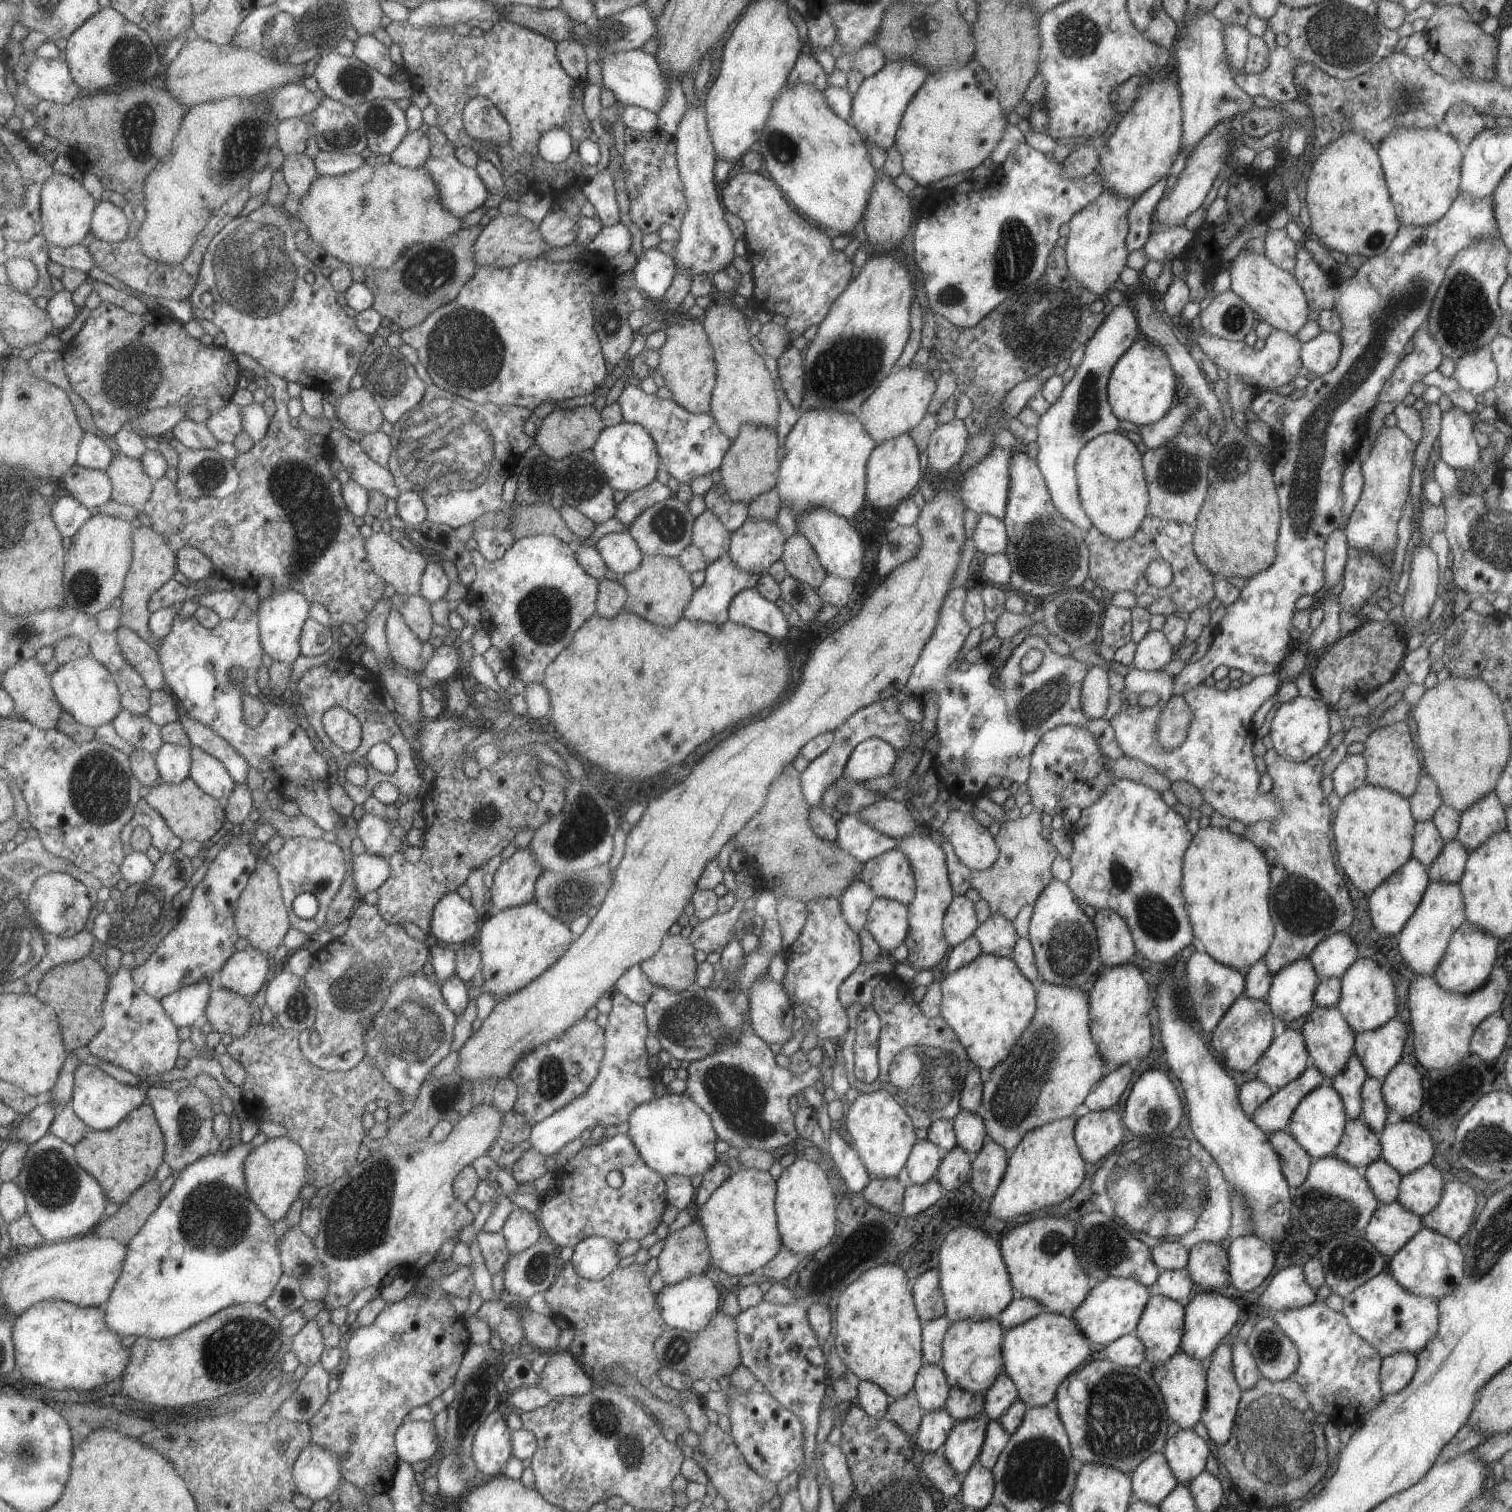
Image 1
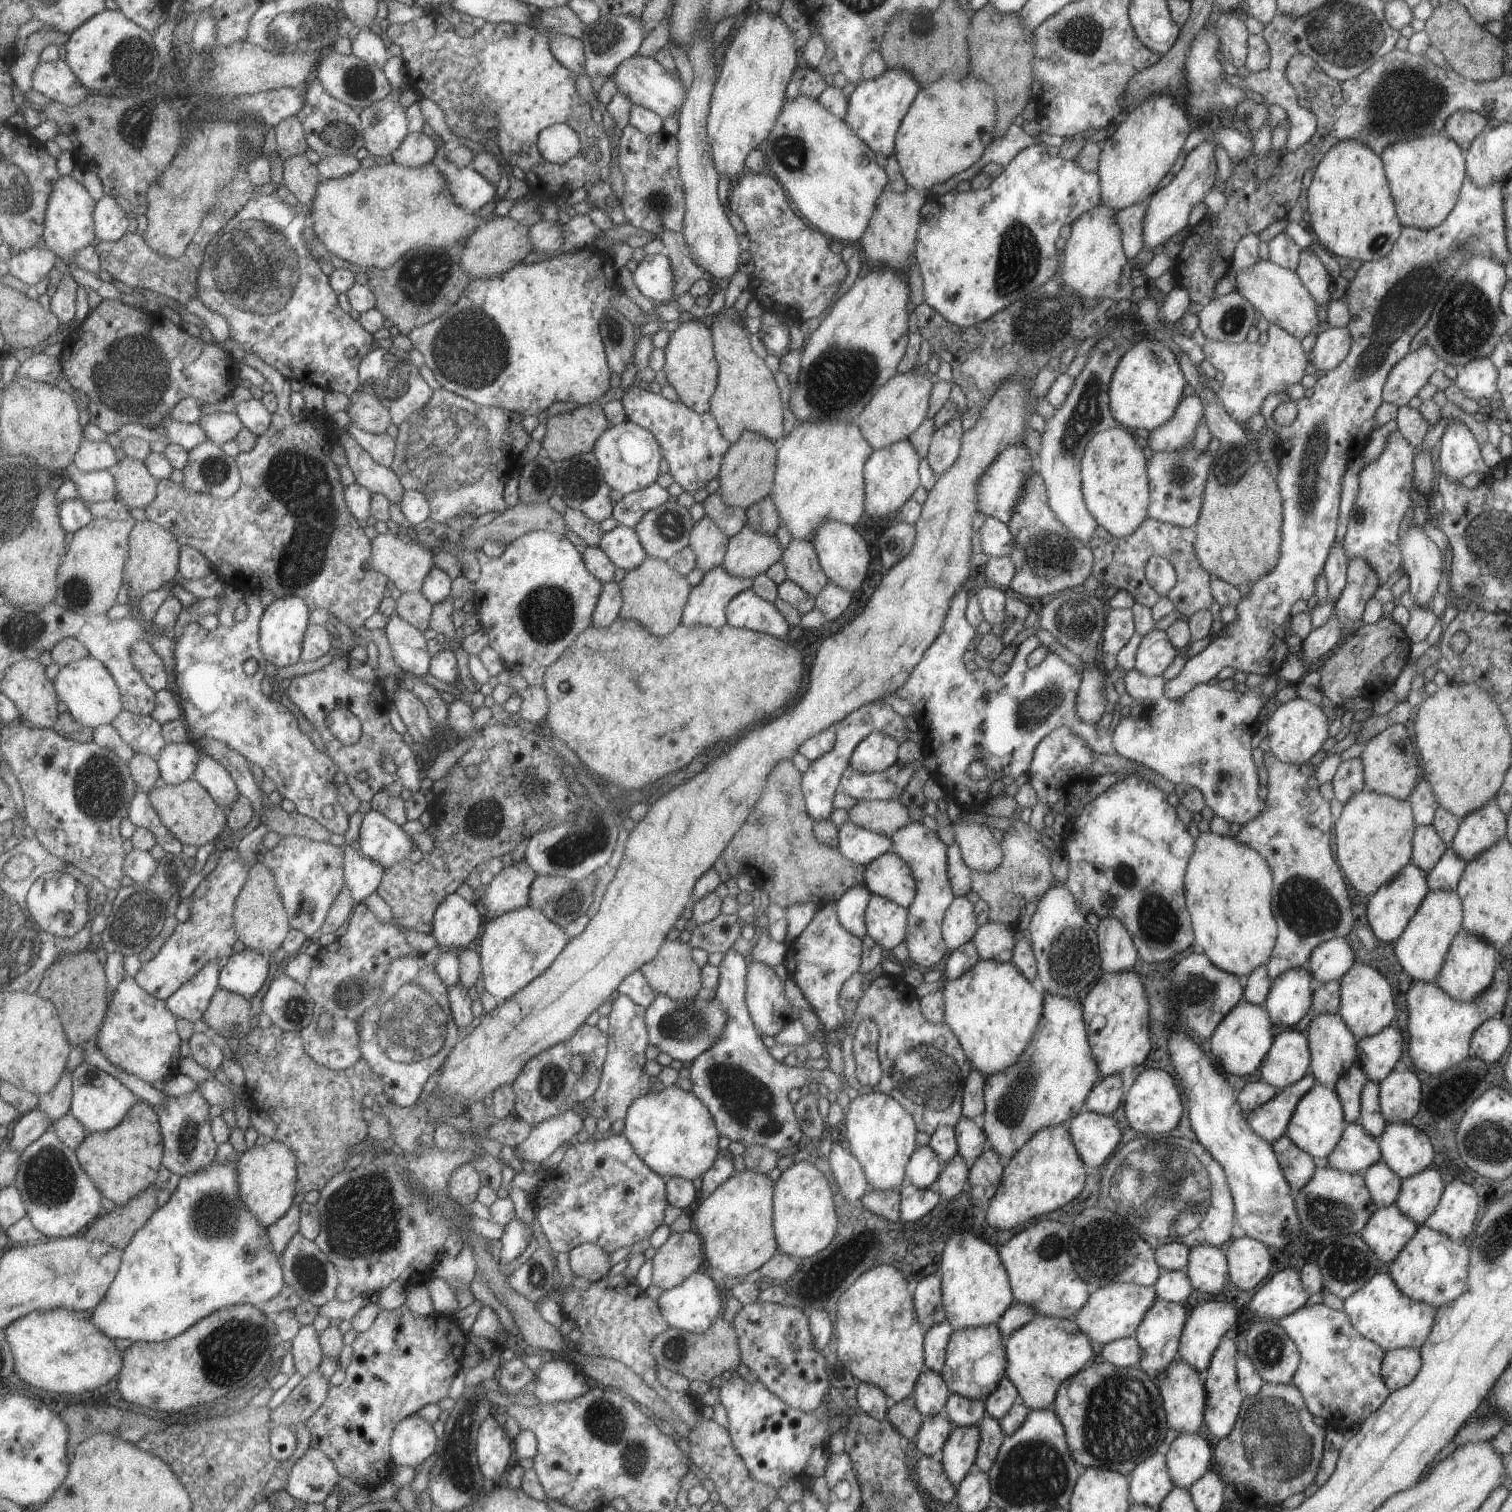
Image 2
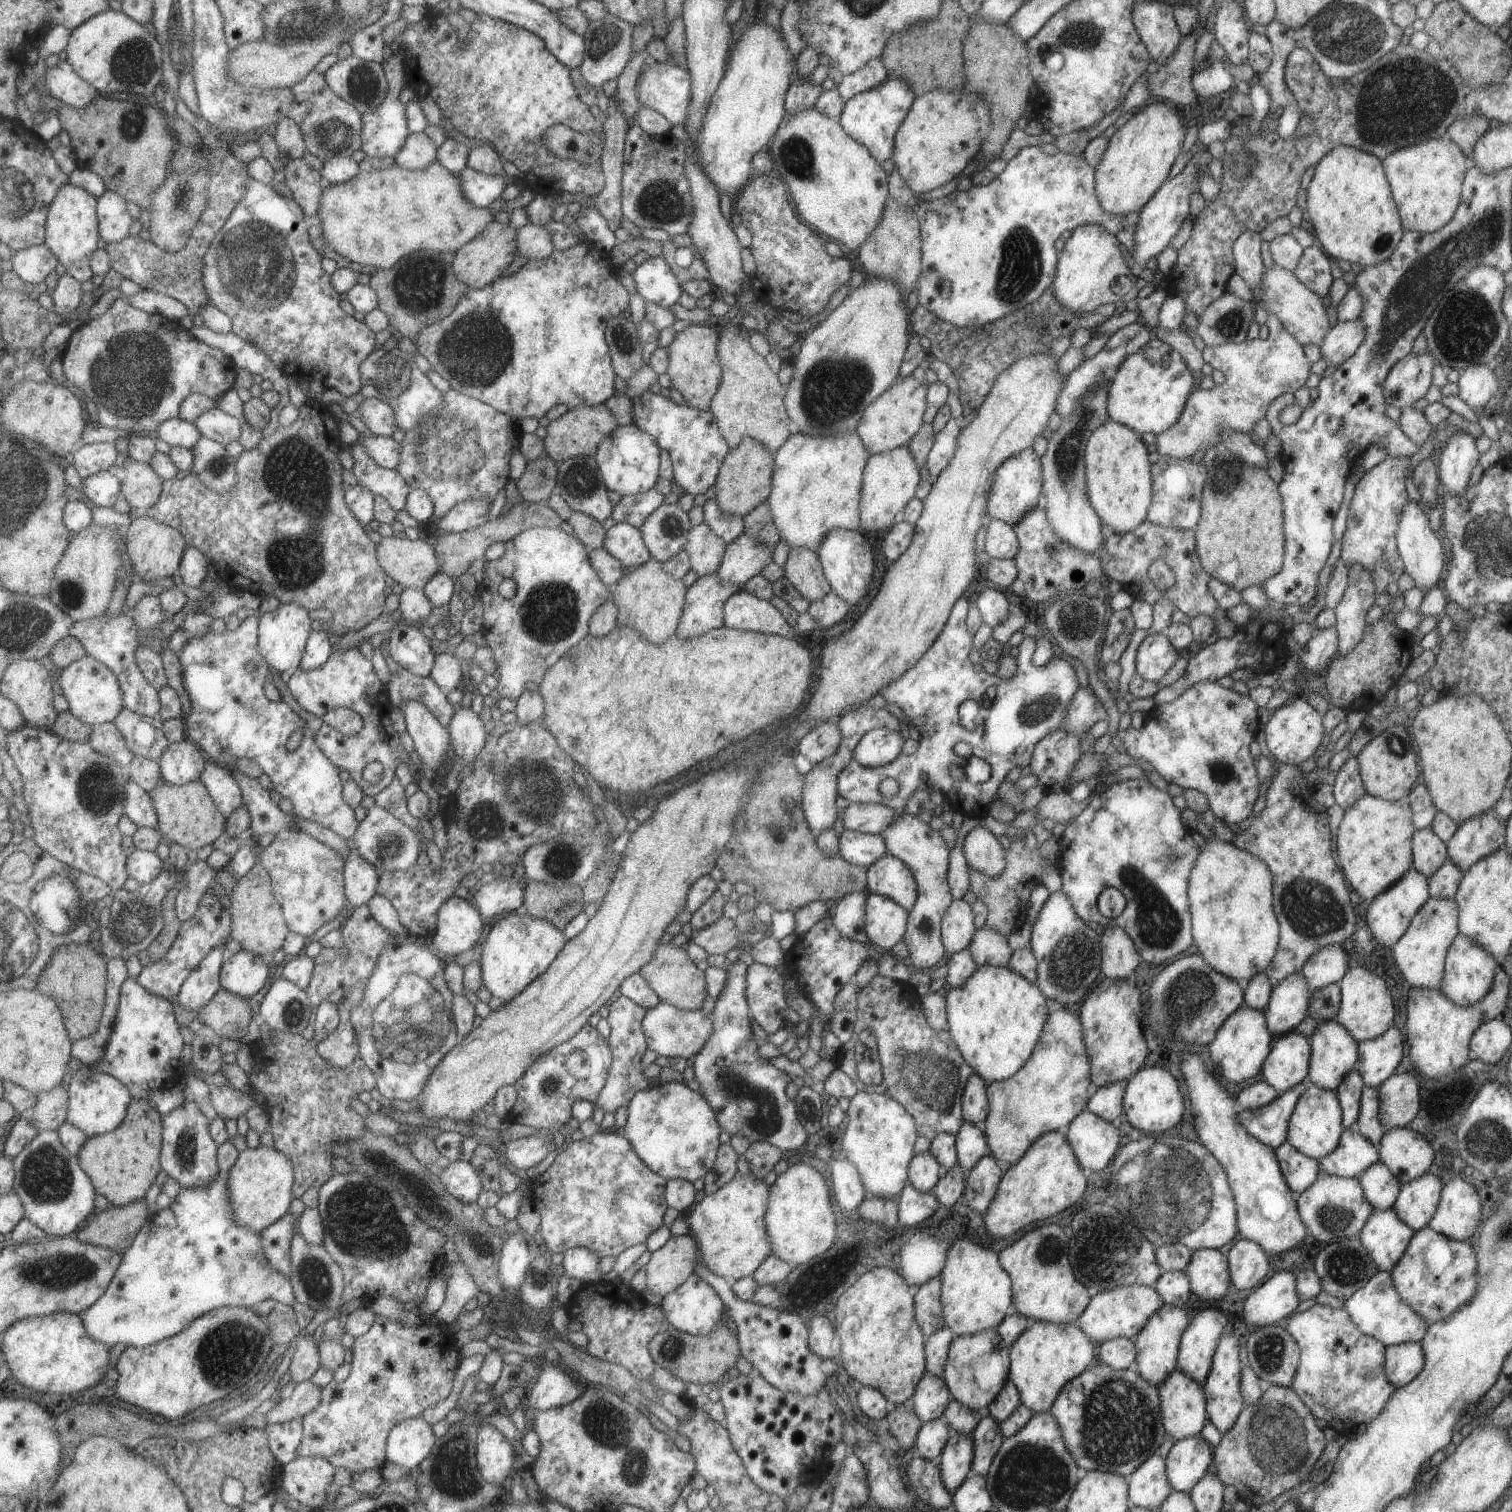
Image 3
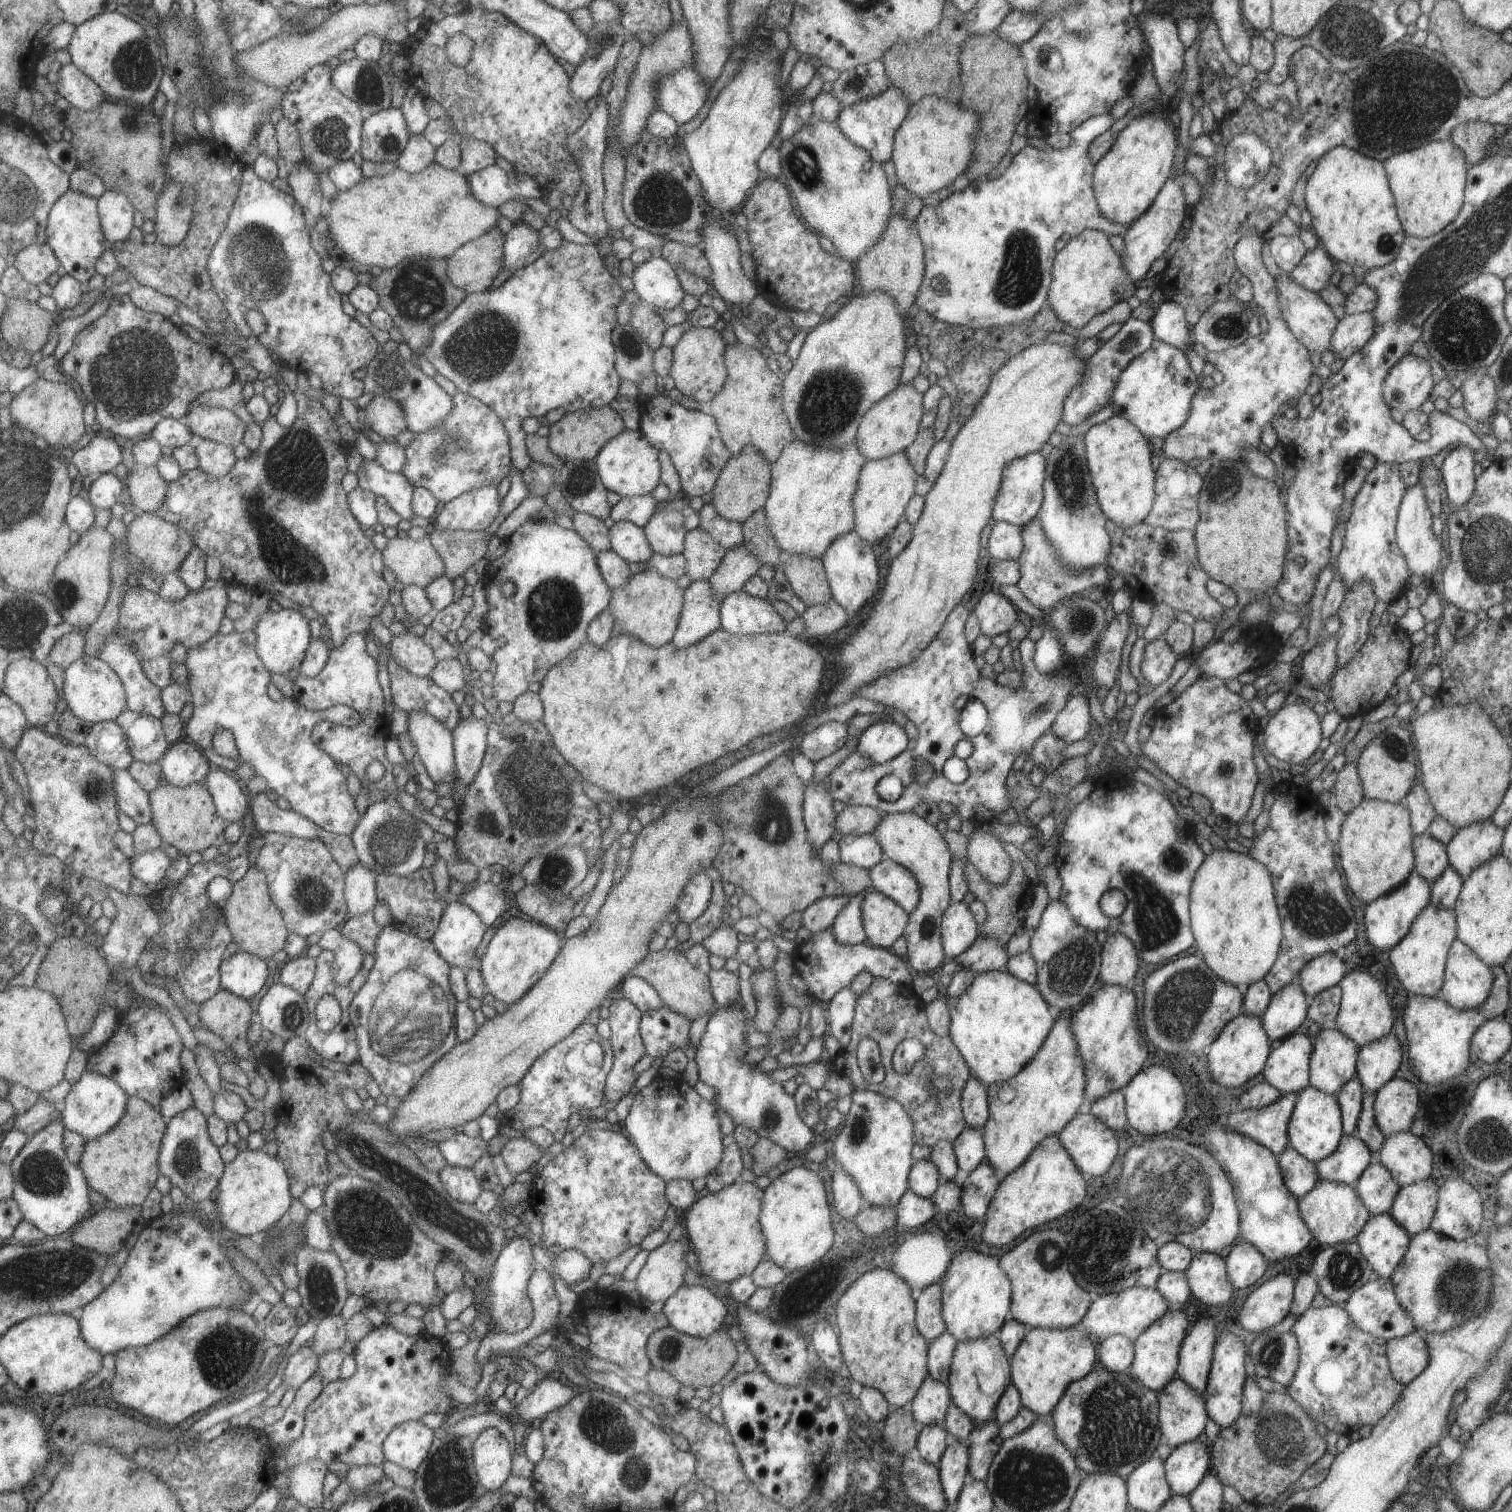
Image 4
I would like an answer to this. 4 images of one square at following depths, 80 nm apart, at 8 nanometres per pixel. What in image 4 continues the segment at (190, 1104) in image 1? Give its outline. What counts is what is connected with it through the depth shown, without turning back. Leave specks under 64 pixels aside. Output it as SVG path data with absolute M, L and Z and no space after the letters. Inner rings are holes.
M195 1106L168 1122L160 1152L160 1169L195 1204L211 1199L217 1190L226 1164L209 1134L208 1117Z

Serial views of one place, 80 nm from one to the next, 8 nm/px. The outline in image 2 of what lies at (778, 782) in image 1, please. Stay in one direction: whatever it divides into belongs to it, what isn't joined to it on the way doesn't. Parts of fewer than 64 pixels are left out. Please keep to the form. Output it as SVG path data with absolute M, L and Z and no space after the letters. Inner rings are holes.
M791 760L777 761L746 821L720 852L729 877L737 878L757 866L759 848L757 882L767 886L770 902L782 909L800 902L811 902L817 907L834 903L852 886L864 885L864 866L848 861L837 847L821 844L814 837L814 822L806 813L800 782L800 772Z

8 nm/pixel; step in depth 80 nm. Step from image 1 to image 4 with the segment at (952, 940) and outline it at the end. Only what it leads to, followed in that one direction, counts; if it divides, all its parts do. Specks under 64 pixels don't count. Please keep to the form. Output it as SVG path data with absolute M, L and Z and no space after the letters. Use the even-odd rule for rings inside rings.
M963 902L950 903L940 925L944 955L953 959L962 954L975 941L978 930L973 914Z

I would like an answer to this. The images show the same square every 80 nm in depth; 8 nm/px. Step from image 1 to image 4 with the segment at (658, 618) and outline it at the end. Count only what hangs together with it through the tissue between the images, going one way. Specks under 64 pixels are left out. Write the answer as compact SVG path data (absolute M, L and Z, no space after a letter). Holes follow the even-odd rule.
M653 568L632 574L625 586L611 591L607 608L613 616L611 637L629 634L653 648L669 644L676 631L682 604L682 590L673 579L663 578Z

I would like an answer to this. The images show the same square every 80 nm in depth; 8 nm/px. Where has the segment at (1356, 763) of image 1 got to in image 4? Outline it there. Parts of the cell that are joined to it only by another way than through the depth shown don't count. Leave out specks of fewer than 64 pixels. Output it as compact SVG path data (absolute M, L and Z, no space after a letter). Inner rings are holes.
M1346 763L1337 773L1337 778L1331 791L1334 792L1337 808L1345 814L1353 810L1364 799L1356 763Z

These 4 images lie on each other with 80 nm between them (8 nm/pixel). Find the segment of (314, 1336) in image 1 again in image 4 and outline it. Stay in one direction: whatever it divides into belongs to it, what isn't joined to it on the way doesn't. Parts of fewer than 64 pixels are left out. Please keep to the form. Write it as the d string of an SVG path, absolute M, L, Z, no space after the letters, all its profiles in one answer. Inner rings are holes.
M312 1346L300 1348L288 1359L286 1369L282 1373L283 1385L286 1389L299 1391L319 1371L320 1356Z

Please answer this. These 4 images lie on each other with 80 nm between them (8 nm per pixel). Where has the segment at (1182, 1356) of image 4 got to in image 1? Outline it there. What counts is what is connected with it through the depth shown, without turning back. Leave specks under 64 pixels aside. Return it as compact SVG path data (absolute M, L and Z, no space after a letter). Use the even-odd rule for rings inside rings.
M1205 1289L1195 1294L1183 1307L1184 1323L1180 1350L1201 1361L1204 1367L1207 1367L1210 1354L1219 1345L1219 1340L1231 1330L1231 1327L1238 1320L1239 1308L1237 1308L1237 1304L1231 1298L1222 1296L1214 1291L1206 1291Z

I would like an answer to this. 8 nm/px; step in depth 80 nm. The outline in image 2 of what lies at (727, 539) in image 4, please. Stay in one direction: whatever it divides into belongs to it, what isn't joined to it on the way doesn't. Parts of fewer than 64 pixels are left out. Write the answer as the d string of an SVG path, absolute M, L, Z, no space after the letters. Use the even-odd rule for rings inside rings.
M719 490L706 496L704 501L704 514L717 525L717 528L728 538L737 534L741 527L746 524L746 512L739 507L727 506L722 501Z

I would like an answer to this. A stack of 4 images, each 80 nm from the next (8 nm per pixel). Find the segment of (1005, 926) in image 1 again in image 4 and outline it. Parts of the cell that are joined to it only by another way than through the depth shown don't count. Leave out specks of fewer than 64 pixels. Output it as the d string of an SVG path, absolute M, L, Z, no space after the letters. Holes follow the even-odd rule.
M979 935L962 954L957 954L957 957L953 958L953 962L965 966L975 975L1003 970L1007 960L1006 946L999 944L995 938L983 938Z

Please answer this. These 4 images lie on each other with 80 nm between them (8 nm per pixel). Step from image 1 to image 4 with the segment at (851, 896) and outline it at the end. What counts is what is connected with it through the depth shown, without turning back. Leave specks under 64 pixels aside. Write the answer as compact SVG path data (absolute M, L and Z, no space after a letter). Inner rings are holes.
M862 894L853 895L835 916L831 926L835 942L847 946L866 943L861 922L861 900Z

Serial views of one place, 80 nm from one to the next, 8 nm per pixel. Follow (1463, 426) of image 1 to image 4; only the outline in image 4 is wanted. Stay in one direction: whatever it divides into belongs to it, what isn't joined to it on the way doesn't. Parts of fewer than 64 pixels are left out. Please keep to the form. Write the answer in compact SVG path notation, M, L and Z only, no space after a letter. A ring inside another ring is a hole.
M1455 444L1441 462L1439 470L1451 510L1461 510L1473 494L1476 480L1473 475L1473 455L1471 448Z

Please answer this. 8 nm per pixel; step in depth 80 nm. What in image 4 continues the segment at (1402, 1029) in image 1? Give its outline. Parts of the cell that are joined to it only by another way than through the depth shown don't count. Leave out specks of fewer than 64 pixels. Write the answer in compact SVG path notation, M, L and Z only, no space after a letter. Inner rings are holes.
M1392 1032L1379 1040L1368 1042L1358 1049L1356 1075L1362 1088L1368 1093L1376 1093L1390 1078L1393 1078L1399 1060L1401 1046Z

